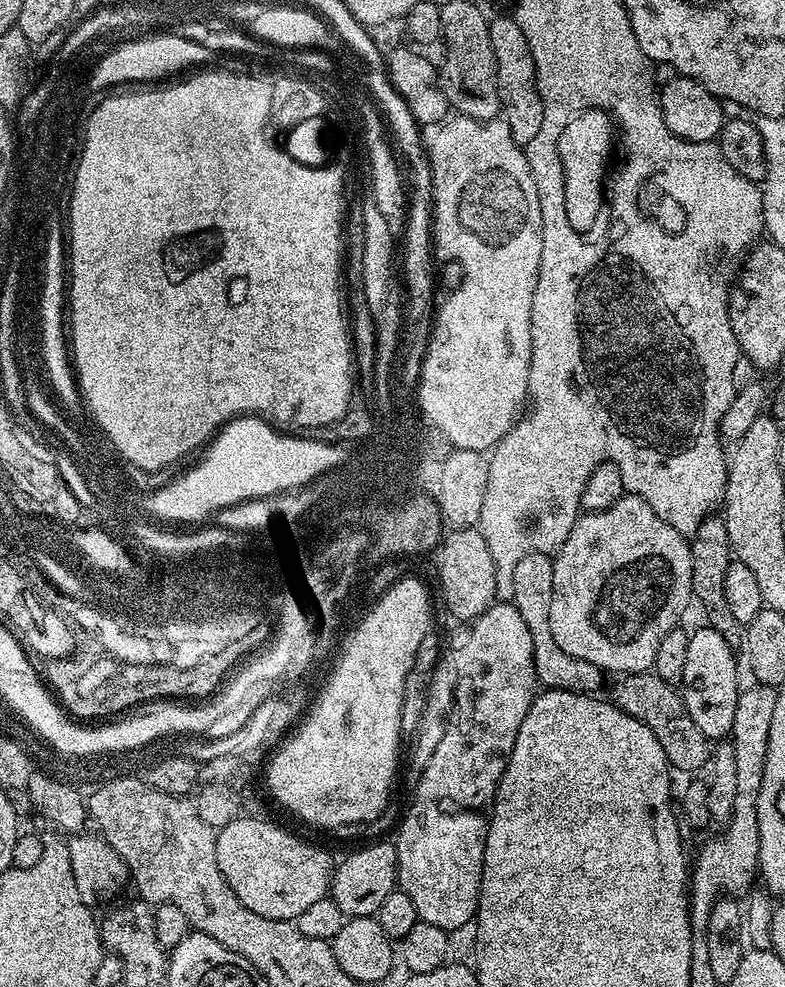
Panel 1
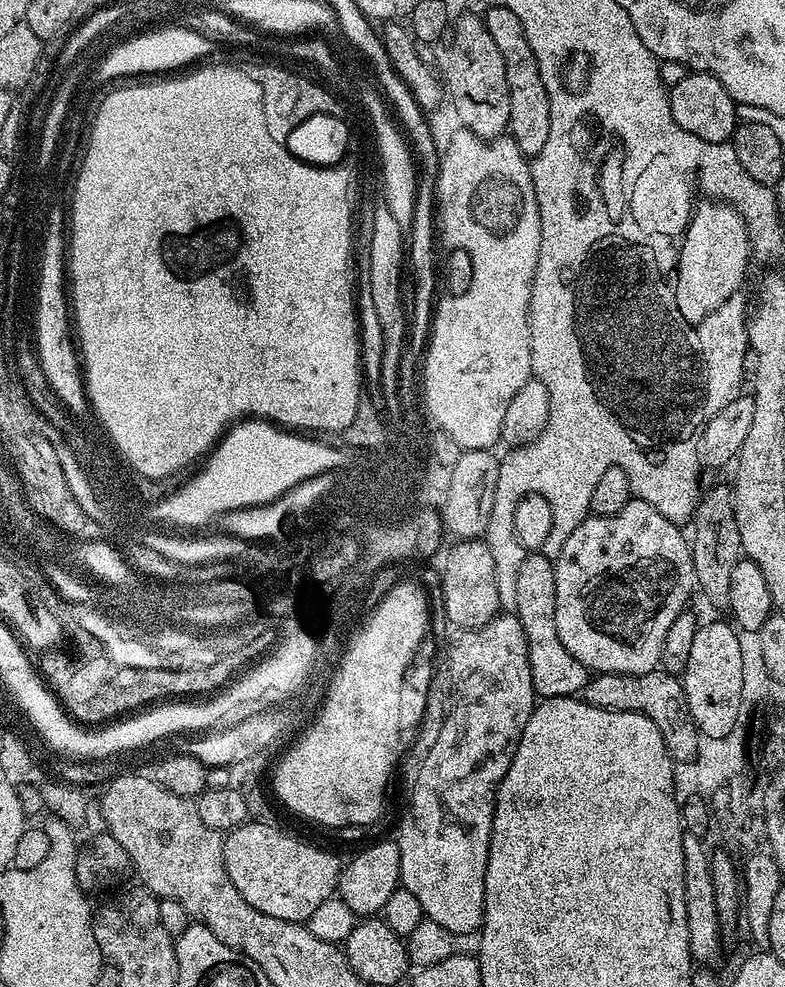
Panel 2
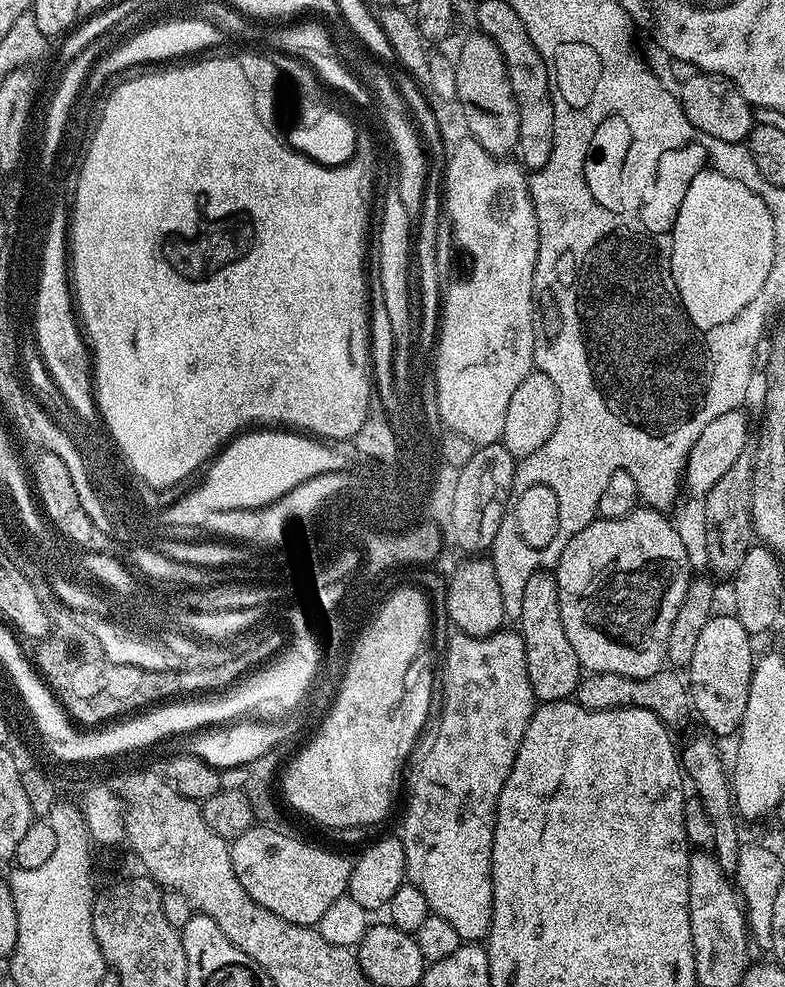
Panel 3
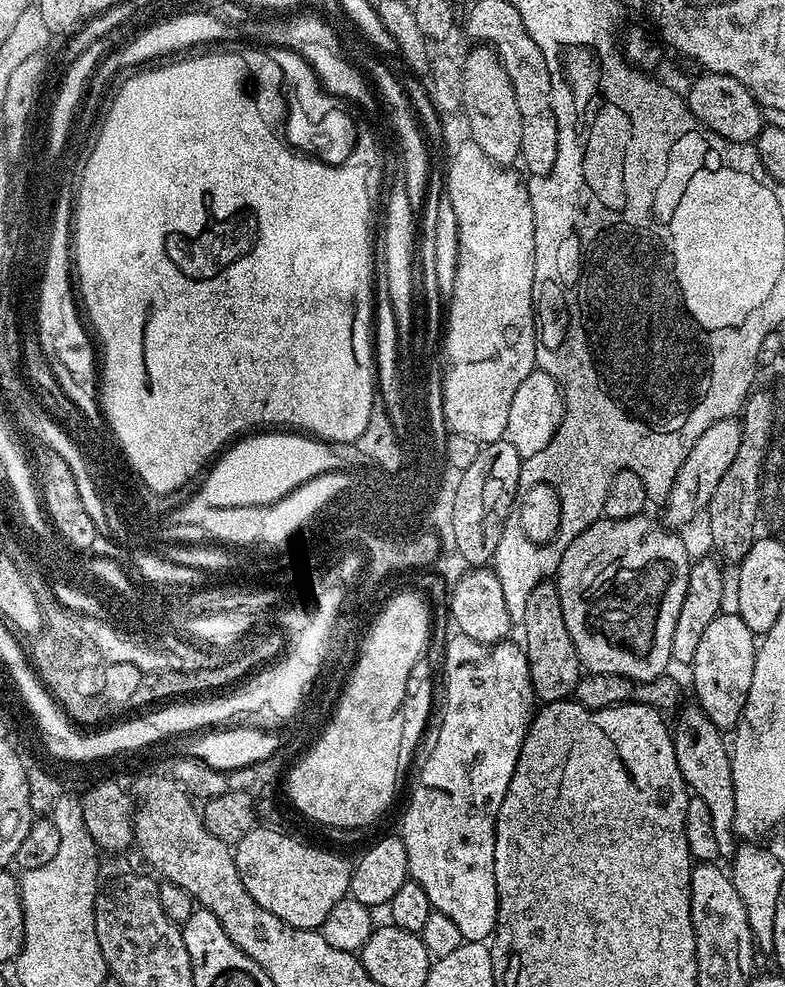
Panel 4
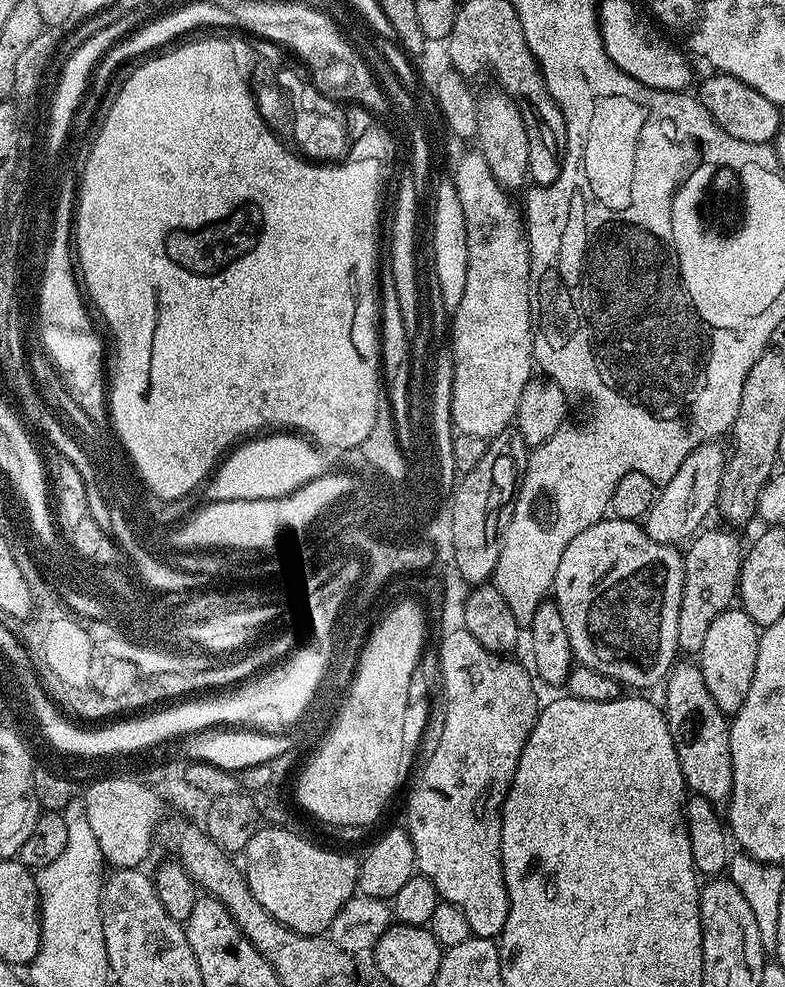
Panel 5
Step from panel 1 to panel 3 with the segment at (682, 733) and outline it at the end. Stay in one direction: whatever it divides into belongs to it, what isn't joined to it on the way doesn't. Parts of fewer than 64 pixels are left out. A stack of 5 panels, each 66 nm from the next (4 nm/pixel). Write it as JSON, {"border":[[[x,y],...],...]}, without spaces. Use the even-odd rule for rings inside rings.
{"border":[[[661,670],[650,674],[650,678],[630,678],[622,674],[594,672],[581,679],[579,686],[576,687],[574,699],[591,712],[615,708],[651,710],[670,730],[686,727],[688,719],[693,719],[694,716],[694,709],[690,703],[690,689],[685,677],[676,670]]]}

